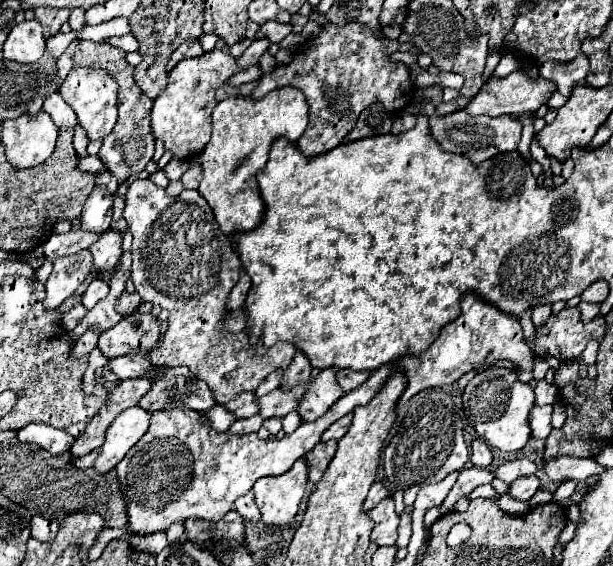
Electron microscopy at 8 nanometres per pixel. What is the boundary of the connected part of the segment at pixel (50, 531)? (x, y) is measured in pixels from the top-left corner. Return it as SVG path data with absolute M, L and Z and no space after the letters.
M33 516L31 520L31 536L35 540L47 542L51 538L55 538L59 528L59 522L55 518L43 518L43 516Z

